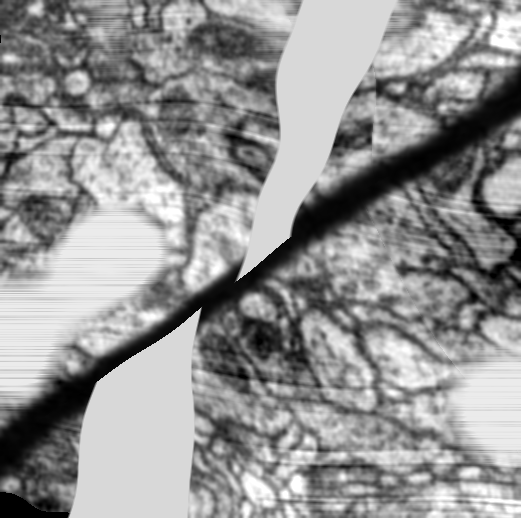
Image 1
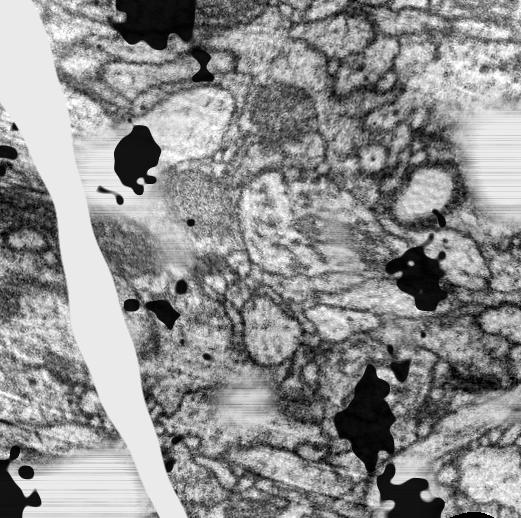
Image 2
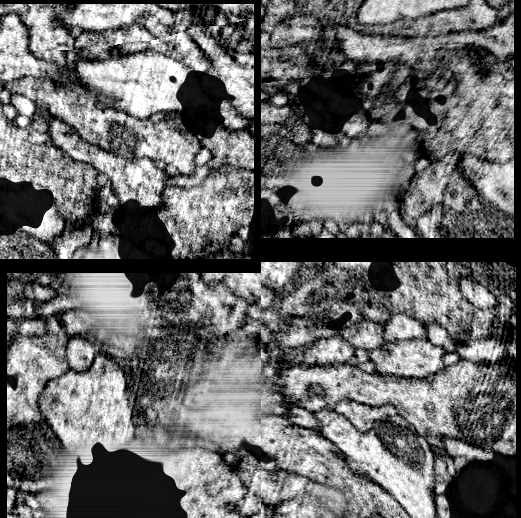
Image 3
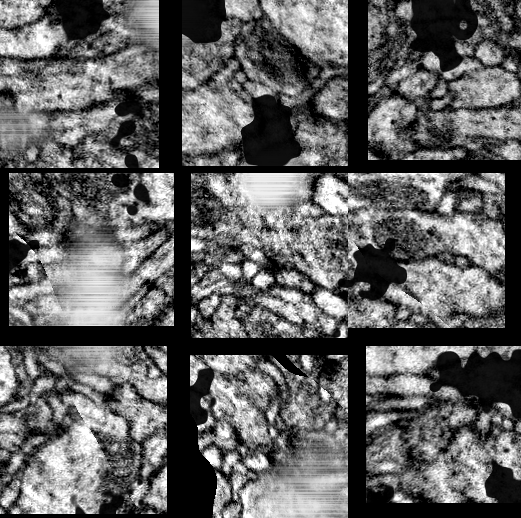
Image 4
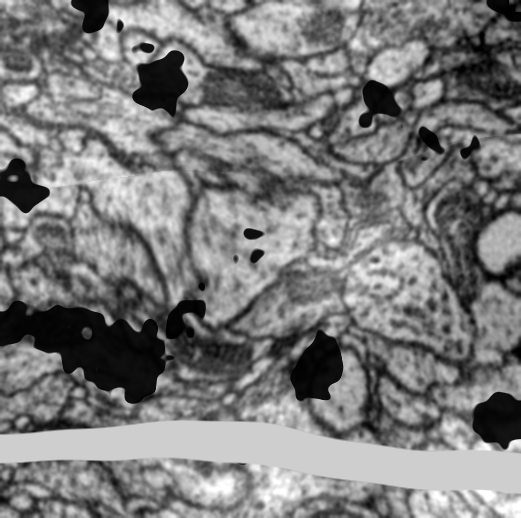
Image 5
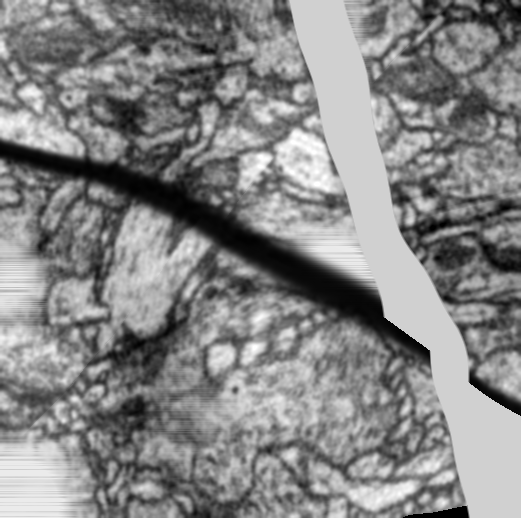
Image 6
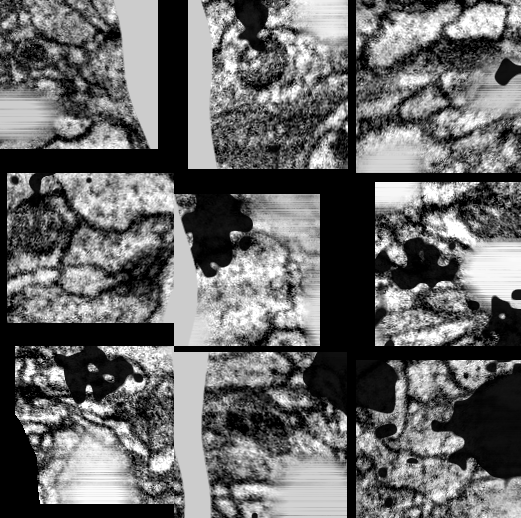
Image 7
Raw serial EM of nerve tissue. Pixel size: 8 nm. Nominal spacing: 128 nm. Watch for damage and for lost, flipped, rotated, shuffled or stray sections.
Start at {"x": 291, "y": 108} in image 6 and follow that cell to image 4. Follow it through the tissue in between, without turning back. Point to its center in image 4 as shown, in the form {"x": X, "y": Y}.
{"x": 514, "y": 153}

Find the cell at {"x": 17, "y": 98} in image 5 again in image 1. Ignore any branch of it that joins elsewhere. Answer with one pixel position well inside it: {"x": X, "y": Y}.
{"x": 76, "y": 82}

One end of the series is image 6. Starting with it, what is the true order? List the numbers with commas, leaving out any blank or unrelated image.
6, 4, 3, 7, 1, 5, 2

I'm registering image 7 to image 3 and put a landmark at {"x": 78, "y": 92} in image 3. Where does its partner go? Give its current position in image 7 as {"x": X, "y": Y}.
{"x": 410, "y": 418}

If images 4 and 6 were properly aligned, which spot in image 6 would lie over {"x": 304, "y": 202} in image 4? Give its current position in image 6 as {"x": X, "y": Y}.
{"x": 52, "y": 319}

